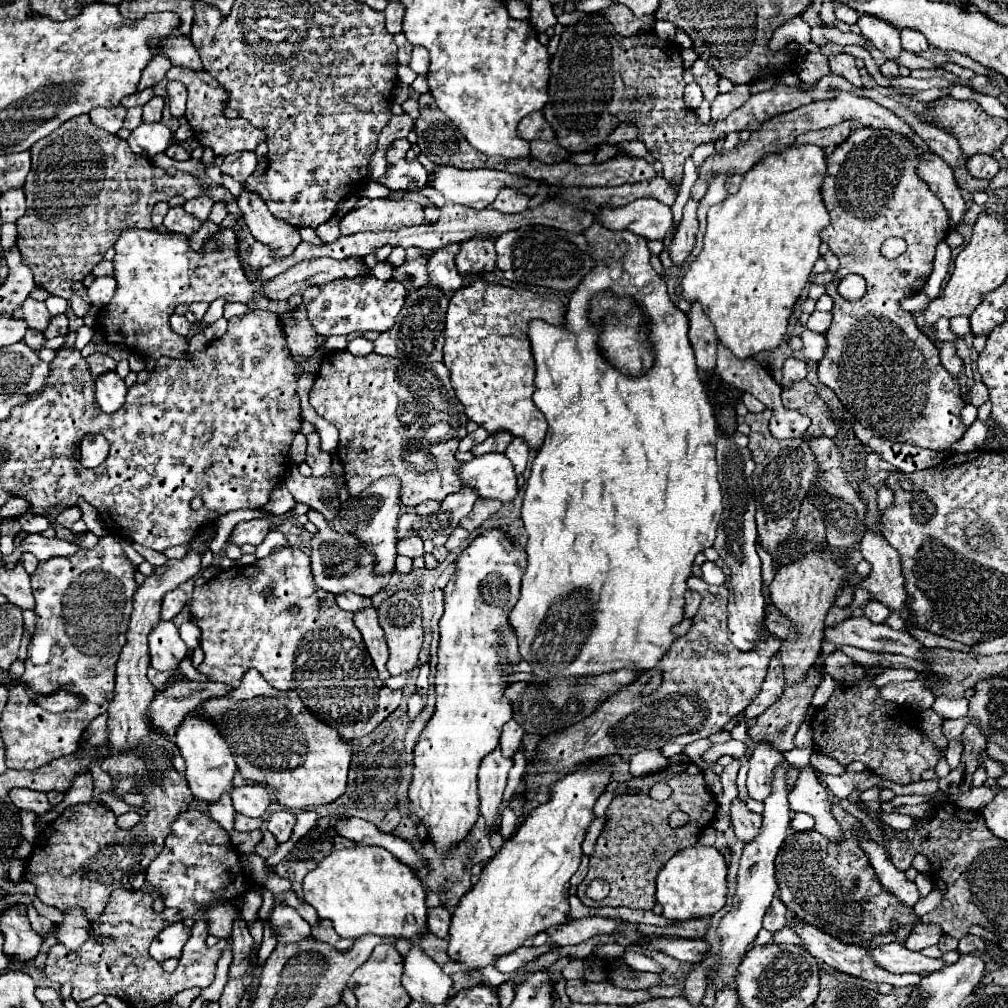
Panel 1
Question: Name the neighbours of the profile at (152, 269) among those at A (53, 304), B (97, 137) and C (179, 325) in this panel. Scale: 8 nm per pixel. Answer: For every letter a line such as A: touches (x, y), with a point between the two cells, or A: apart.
A: apart
B: touches (130, 228)
C: touches (171, 327)

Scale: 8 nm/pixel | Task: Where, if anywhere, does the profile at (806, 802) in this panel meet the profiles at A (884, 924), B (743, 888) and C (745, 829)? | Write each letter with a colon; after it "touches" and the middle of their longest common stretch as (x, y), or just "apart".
A: touches (839, 826)
B: touches (788, 802)
C: apart

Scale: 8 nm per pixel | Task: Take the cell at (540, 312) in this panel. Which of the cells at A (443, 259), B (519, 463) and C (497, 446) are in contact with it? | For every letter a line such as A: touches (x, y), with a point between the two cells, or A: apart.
A: touches (455, 291)
B: touches (523, 440)
C: touches (501, 431)

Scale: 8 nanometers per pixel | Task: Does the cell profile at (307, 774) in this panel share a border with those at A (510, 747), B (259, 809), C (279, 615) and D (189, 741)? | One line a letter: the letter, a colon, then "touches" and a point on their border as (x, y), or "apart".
A: apart
B: touches (262, 784)
C: touches (299, 698)
D: touches (221, 736)

